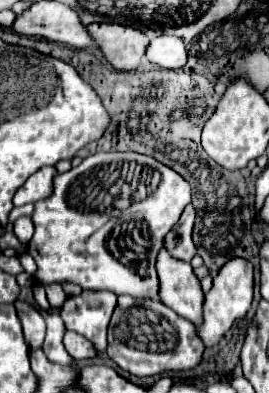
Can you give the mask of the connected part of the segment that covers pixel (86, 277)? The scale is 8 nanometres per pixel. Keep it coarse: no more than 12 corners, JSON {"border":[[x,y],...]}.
{"border":[[156,163],[158,189],[104,205],[106,173],[56,175],[32,213],[40,285],[156,297],[154,257],[190,203]]}

